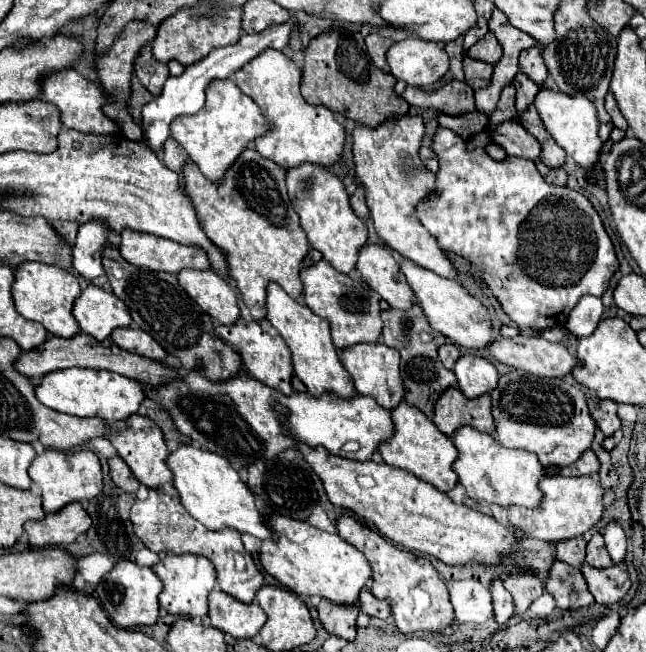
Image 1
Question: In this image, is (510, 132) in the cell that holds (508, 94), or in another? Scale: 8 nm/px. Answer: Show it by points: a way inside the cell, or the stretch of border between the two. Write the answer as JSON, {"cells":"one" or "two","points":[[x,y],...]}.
{"cells":"two","points":[[490,131],[492,130],[492,128],[495,128],[497,125],[501,125],[501,123],[504,123],[505,121],[514,120]]}

